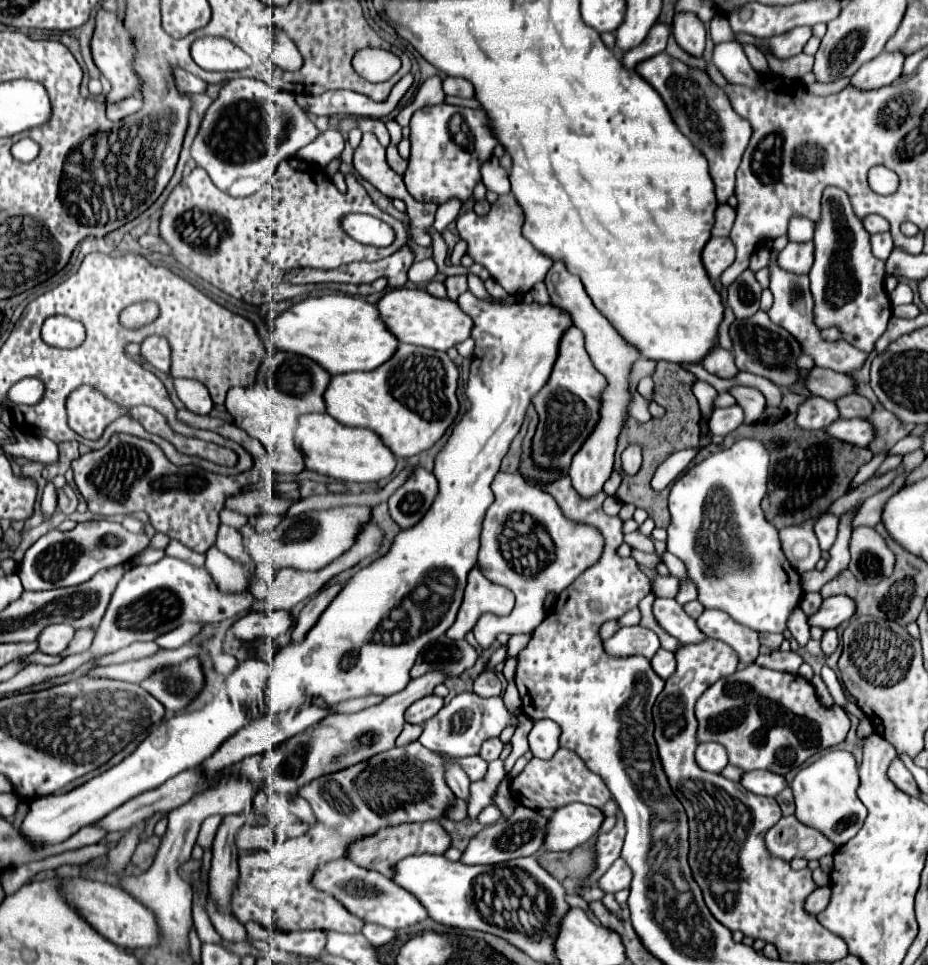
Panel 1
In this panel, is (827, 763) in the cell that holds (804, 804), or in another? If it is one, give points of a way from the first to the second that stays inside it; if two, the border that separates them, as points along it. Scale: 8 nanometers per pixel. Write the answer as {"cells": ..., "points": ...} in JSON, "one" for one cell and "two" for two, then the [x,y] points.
{"cells":"one","points":[[813,784]]}

